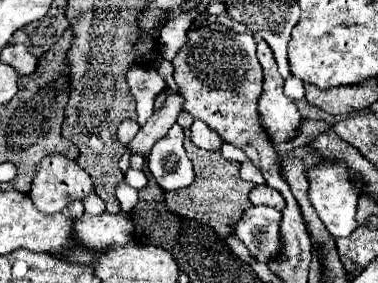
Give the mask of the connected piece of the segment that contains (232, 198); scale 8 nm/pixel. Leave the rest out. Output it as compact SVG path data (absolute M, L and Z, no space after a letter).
M190 130L186 132L186 154L194 164L194 184L182 190L172 190L166 192L166 206L168 210L174 210L174 214L184 216L184 218L192 218L198 220L210 228L214 228L218 234L222 236L230 236L234 230L234 222L238 222L238 218L244 214L244 210L248 210L252 206L252 202L248 200L248 192L250 192L250 182L244 182L238 176L238 162L230 162L226 158L222 158L220 150L202 150L198 146L192 144L190 140Z

